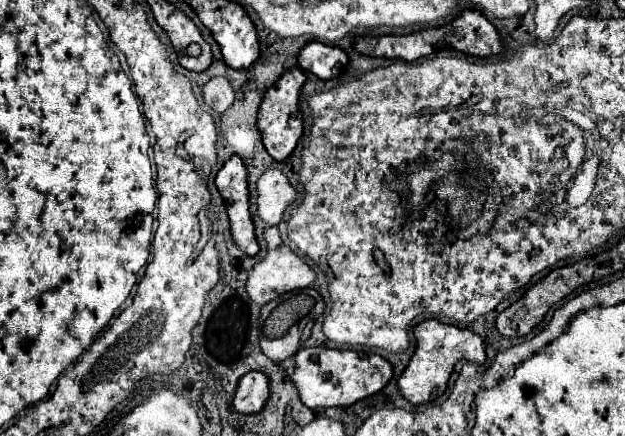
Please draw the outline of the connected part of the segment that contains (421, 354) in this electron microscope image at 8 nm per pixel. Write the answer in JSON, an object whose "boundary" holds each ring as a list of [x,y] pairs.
{"boundary":[[[428,319],[416,327],[414,335],[416,335],[416,351],[414,351],[406,371],[398,379],[400,393],[414,405],[428,403],[446,391],[448,379],[452,375],[456,361],[460,361],[460,359],[468,359],[474,363],[486,361],[484,339],[470,329],[460,329],[460,327],[454,327],[448,323],[440,323],[438,319]]]}

